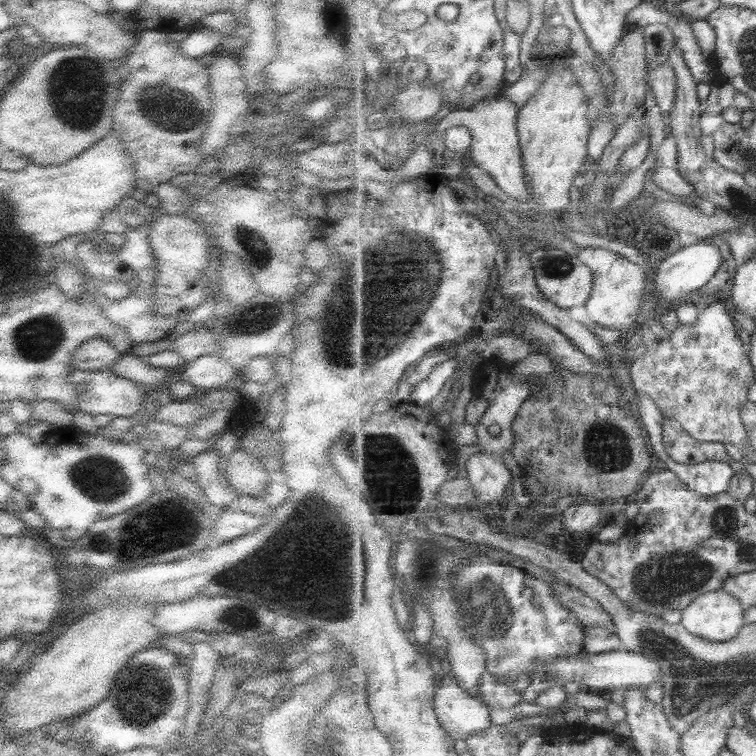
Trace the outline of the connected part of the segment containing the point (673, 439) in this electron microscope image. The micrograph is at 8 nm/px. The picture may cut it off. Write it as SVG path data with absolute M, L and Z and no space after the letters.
M666 416L664 441L671 458L683 465L702 464L708 461L729 463L732 460L723 444L694 439L676 418Z

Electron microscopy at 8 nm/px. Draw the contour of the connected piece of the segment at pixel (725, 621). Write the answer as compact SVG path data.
M726 589L700 595L683 610L683 625L694 635L715 642L729 642L747 625L747 609Z

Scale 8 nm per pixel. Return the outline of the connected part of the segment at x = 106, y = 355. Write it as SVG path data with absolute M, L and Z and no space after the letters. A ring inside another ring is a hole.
M94 337L74 351L72 357L72 371L112 368L118 362L122 354L114 347L112 341L102 337Z

